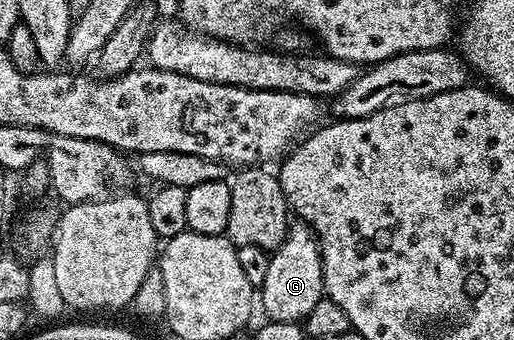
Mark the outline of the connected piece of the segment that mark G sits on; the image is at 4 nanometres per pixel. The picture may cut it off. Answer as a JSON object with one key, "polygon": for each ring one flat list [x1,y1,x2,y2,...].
{"polygon":[[296,220,288,227,288,238,276,250,271,251,270,268,266,271,266,280,258,288,258,306,268,313,273,322,303,323,310,308,325,297,320,243,312,229]]}

